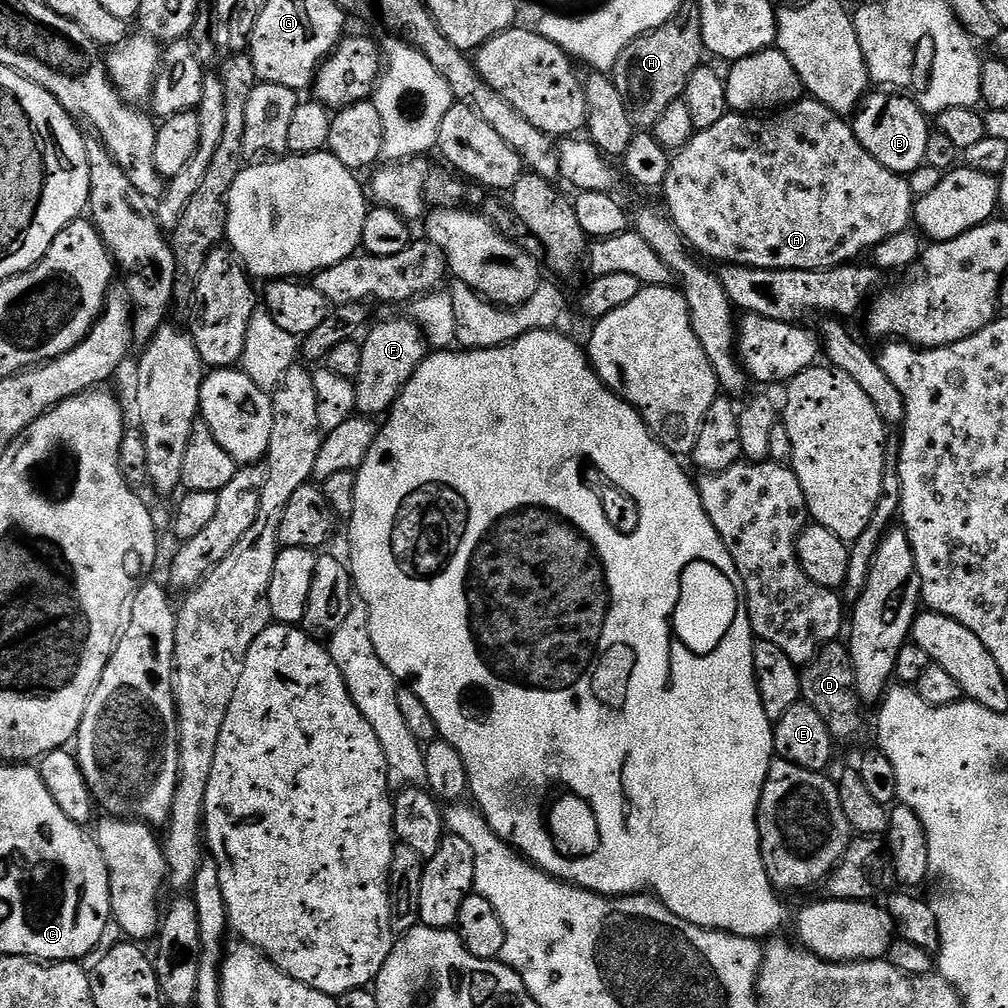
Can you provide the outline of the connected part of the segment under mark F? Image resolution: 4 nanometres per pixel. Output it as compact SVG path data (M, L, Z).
M411 318L403 319L373 323L363 337L360 345L361 362L354 383L356 412L365 418L383 417L400 397L400 391L404 389L406 382L410 382L414 370L418 370L424 357L429 355L430 345L424 338L424 329Z

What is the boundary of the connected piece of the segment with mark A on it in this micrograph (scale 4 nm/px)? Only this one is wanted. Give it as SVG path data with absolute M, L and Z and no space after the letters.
M801 98L787 108L775 114L729 114L710 126L710 130L702 130L693 136L692 141L671 157L672 165L666 174L666 182L662 189L663 207L676 229L684 235L684 243L693 253L701 257L709 256L712 260L720 260L721 265L741 264L747 268L765 268L766 270L818 270L819 268L836 268L840 264L851 264L859 261L863 254L871 253L886 238L893 237L902 229L909 227L914 220L914 195L905 177L897 172L886 170L878 158L874 158L858 142L851 123L841 118L834 110L822 106L822 102L811 98Z

